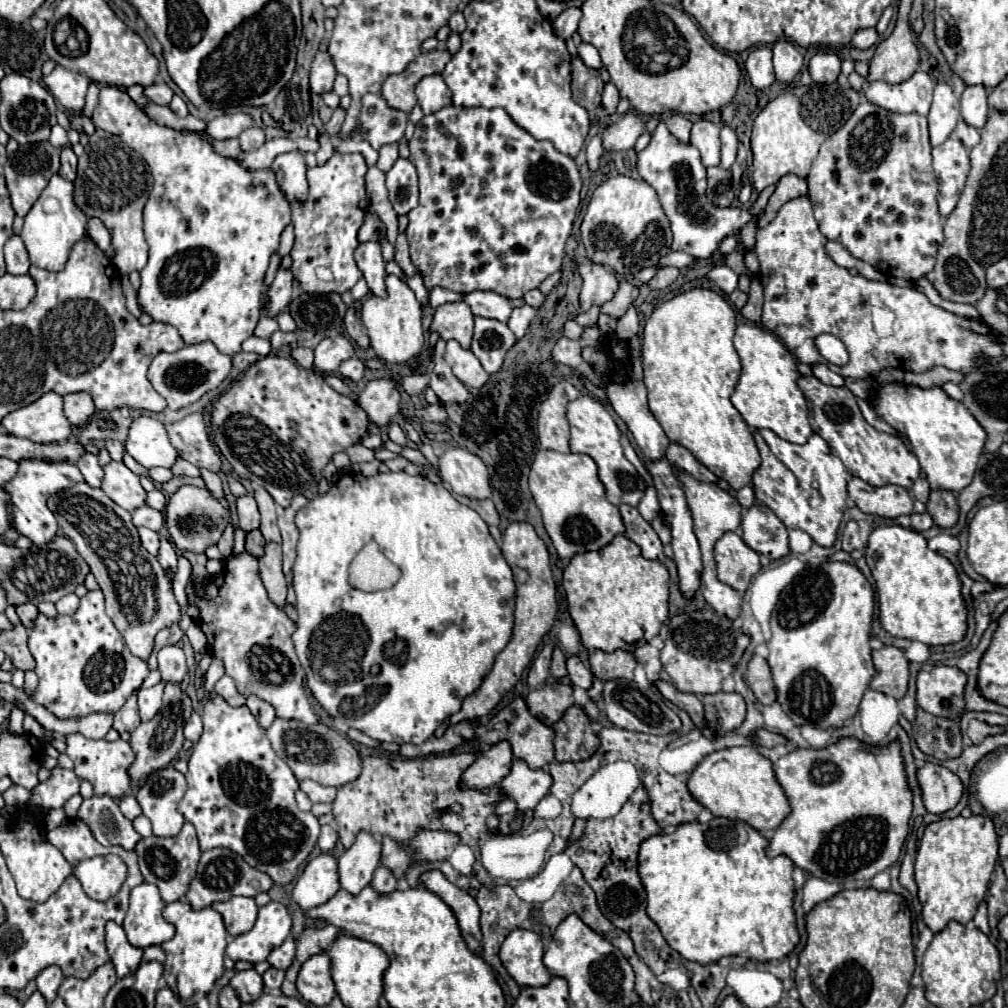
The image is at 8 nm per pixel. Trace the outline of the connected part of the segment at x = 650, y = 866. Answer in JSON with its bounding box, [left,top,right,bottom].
[639,817,799,965]

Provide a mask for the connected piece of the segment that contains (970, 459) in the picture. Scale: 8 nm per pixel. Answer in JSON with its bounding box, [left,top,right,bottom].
[871,383,987,493]

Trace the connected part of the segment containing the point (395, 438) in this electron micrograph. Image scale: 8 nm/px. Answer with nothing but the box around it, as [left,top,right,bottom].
[389,423,407,447]

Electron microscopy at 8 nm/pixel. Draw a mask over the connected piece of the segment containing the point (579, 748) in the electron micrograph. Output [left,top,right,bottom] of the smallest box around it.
[553,705,599,761]

